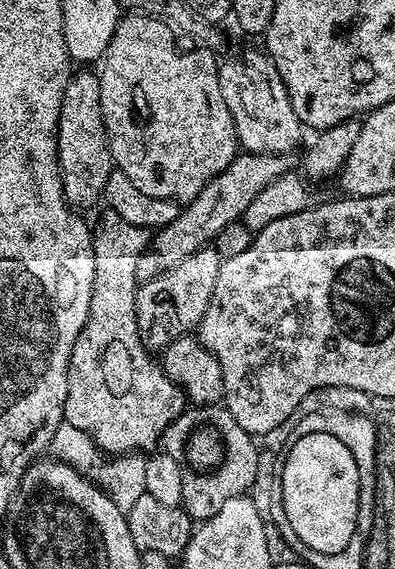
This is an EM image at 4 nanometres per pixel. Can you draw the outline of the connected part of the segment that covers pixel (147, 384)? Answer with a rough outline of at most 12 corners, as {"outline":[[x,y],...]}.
{"outline":[[92,225],[91,310],[64,423],[106,454],[158,447],[187,401],[139,334],[150,229]]}

